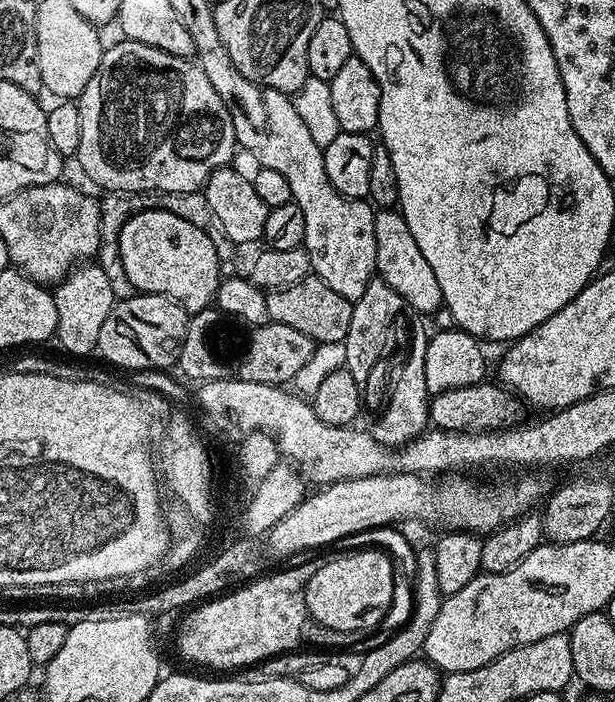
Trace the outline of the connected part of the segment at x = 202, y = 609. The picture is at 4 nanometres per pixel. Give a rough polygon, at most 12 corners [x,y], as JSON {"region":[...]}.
{"region":[[317,561],[183,613],[176,648],[213,673],[301,647]]}

